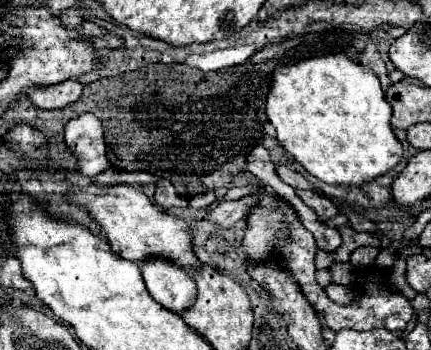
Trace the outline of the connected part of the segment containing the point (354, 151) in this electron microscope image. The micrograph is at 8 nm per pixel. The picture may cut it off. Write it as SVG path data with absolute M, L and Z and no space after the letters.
M320 55L308 57L294 65L278 65L272 73L270 93L266 97L268 121L276 127L276 139L280 145L314 177L330 185L362 185L372 181L402 159L402 143L394 137L390 127L392 107L384 99L378 77L372 69L346 59L344 55Z

